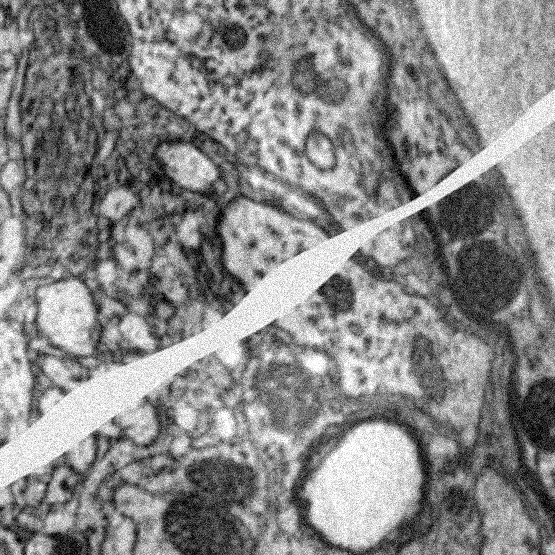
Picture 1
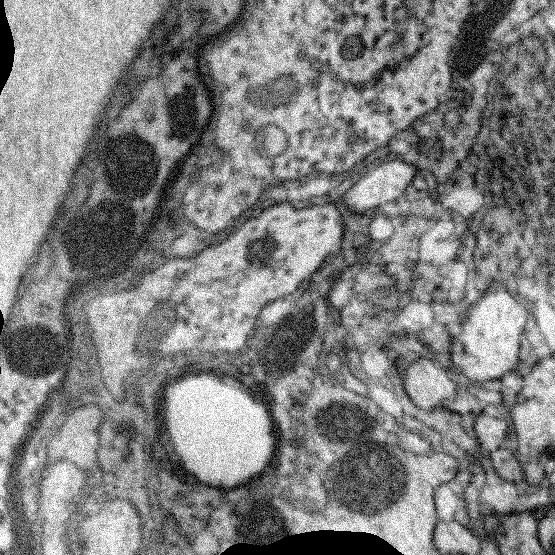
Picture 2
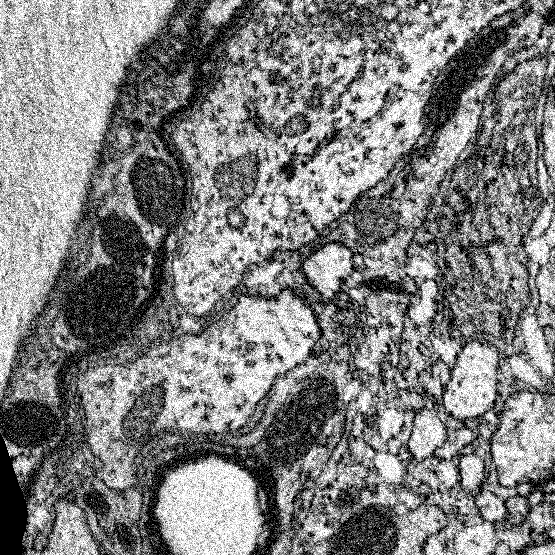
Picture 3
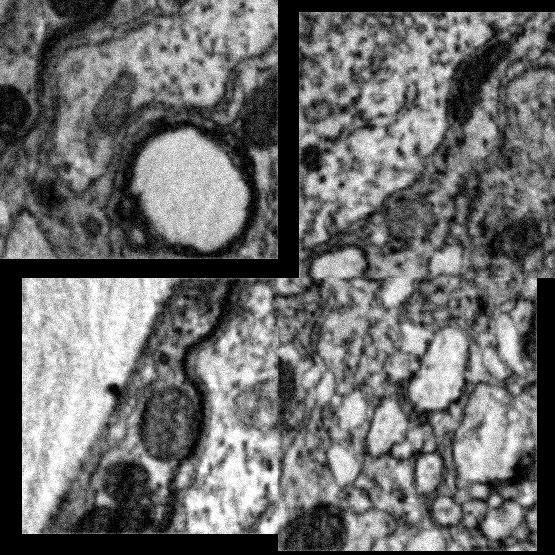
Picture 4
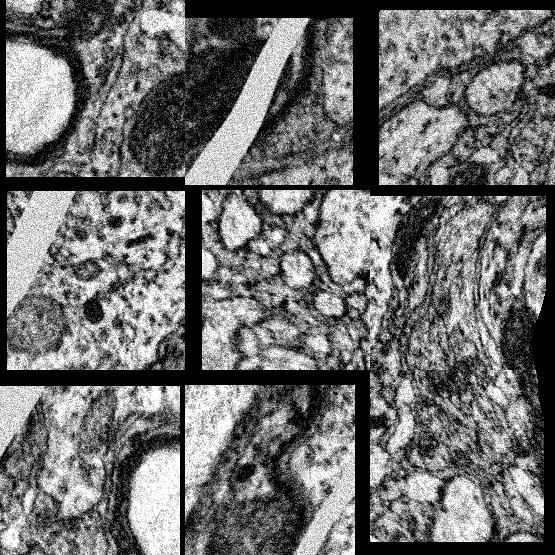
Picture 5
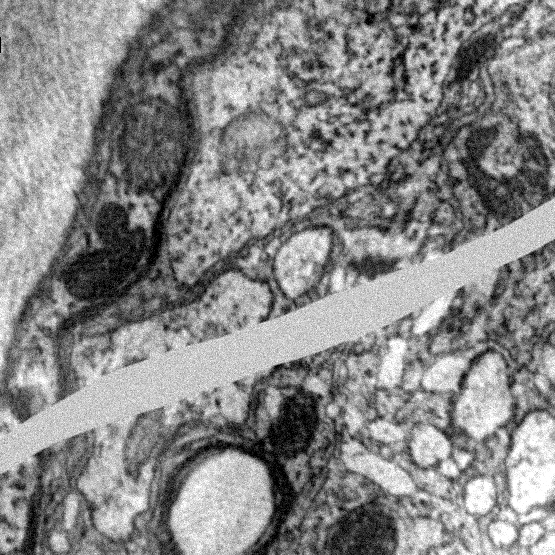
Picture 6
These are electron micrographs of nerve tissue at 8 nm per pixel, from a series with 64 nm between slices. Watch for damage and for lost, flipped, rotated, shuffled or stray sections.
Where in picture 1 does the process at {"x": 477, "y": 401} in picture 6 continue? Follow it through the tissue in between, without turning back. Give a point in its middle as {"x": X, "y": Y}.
{"x": 66, "y": 317}

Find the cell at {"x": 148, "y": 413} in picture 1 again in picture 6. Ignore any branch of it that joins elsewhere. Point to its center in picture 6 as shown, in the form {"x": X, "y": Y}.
{"x": 431, "y": 445}

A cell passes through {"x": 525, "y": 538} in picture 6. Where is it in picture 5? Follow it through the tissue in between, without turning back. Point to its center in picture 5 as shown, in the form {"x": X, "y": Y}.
{"x": 356, "y": 303}

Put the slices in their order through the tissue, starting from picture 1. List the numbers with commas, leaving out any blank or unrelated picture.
1, 2, 3, 4, 5, 6

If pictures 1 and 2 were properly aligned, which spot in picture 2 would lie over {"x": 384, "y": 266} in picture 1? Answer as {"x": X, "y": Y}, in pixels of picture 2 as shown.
{"x": 214, "y": 225}

